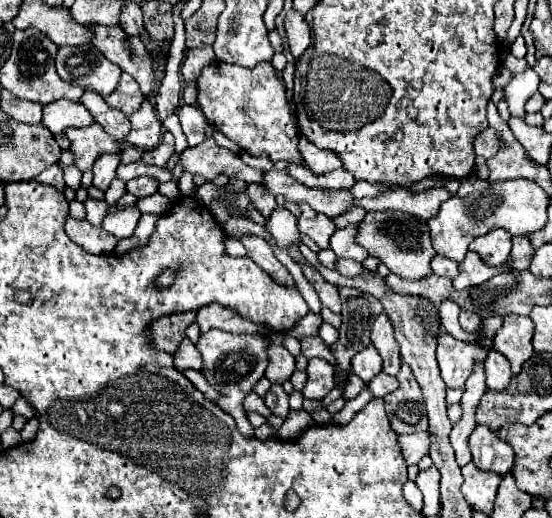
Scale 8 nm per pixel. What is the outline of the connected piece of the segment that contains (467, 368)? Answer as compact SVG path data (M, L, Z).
M441 334L437 358L441 364L441 378L447 388L463 388L465 380L473 372L473 364L487 358L487 352L471 342L455 340L451 334Z

